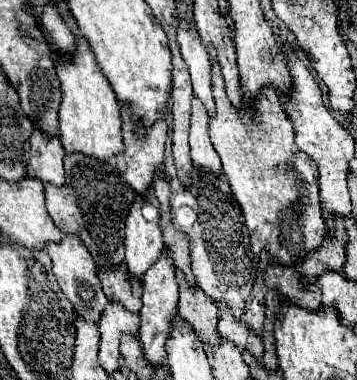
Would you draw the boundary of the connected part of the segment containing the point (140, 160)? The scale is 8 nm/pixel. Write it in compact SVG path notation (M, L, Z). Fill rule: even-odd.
M124 114L122 134L126 152L116 156L116 160L120 174L138 196L146 196L150 186L154 184L154 176L166 170L164 150L168 138L167 129L166 122L158 122L156 126L152 126L152 130L148 130L148 138L136 138L132 130L132 118Z

